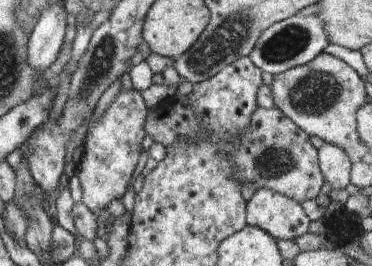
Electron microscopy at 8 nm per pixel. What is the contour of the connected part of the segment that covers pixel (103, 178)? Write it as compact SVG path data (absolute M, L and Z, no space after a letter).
M138 90L122 91L88 130L83 143L84 153L76 167L76 177L82 186L82 202L92 211L94 217L99 217L110 201L121 199L124 195L142 151L146 123L144 117L146 105L143 94Z

